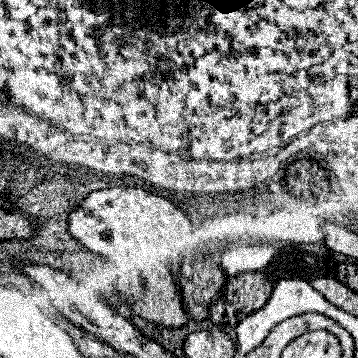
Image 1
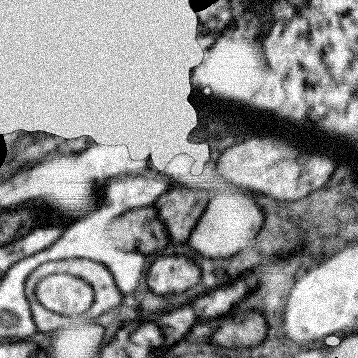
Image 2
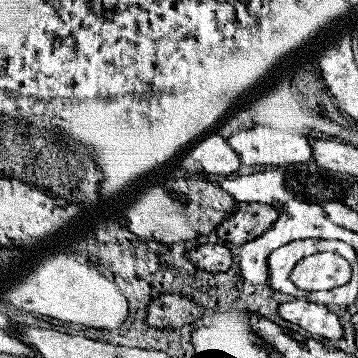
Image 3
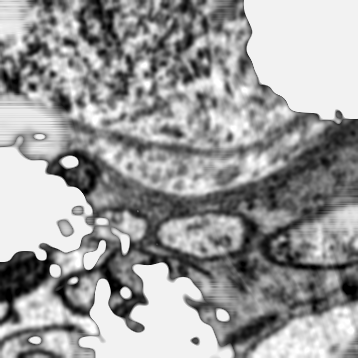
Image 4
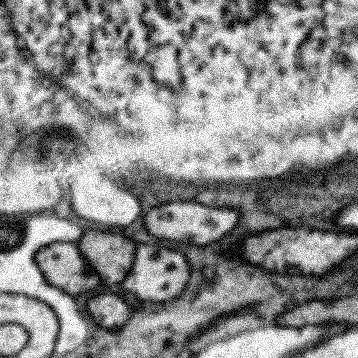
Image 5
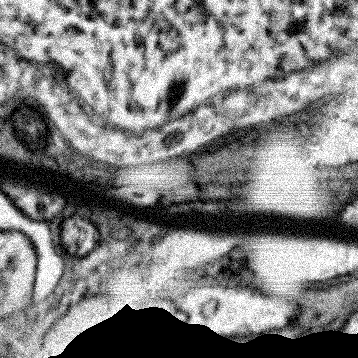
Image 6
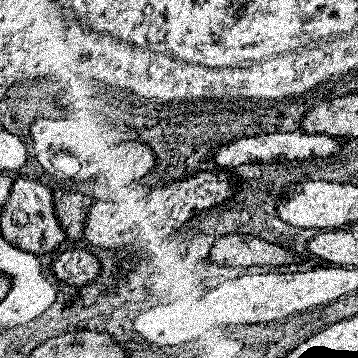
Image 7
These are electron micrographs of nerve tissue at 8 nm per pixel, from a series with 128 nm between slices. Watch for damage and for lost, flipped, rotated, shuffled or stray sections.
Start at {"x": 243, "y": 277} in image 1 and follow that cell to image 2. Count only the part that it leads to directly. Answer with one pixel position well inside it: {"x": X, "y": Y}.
{"x": 140, "y": 229}

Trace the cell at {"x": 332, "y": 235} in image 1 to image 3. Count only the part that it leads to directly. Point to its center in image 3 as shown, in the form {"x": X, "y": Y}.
{"x": 339, "y": 156}

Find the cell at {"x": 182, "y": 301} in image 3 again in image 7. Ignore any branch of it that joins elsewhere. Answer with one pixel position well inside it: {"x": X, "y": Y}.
{"x": 72, "y": 356}

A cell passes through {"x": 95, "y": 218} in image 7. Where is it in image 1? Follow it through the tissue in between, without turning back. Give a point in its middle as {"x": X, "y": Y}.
{"x": 155, "y": 296}

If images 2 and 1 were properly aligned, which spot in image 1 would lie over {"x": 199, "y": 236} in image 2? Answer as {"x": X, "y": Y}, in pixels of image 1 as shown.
{"x": 195, "y": 318}

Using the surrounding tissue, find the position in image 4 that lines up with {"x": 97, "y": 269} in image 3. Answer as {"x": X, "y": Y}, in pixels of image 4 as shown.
{"x": 272, "y": 332}

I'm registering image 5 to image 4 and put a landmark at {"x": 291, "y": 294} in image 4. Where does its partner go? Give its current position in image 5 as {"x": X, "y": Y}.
{"x": 273, "y": 296}

